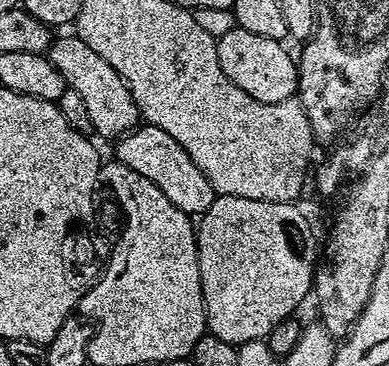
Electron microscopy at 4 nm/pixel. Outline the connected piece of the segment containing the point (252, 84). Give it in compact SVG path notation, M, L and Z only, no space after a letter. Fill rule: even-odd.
M237 24L232 32L216 41L216 56L220 60L220 68L224 68L224 76L228 76L236 88L248 92L252 100L260 100L260 104L280 104L291 101L297 95L298 64L295 55L290 55L282 42L268 36L256 36L256 32L248 32Z

